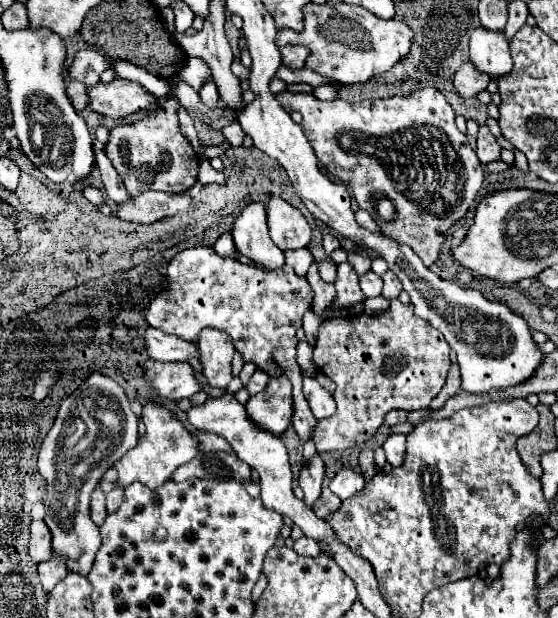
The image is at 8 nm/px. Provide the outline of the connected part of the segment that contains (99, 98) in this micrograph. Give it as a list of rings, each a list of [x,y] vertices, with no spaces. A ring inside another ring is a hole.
[[[114,78],[110,84],[100,82],[98,86],[90,88],[88,94],[90,94],[90,108],[110,118],[124,118],[138,110],[158,106],[162,102],[142,84],[122,78]]]

